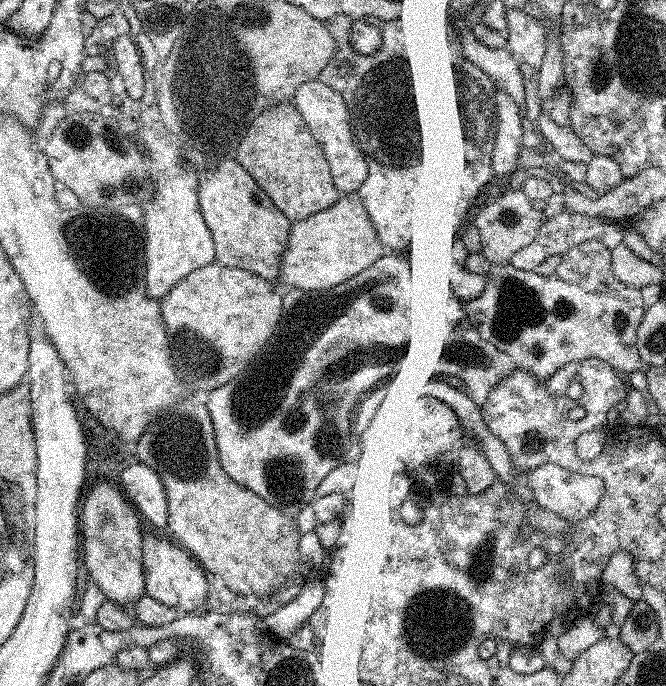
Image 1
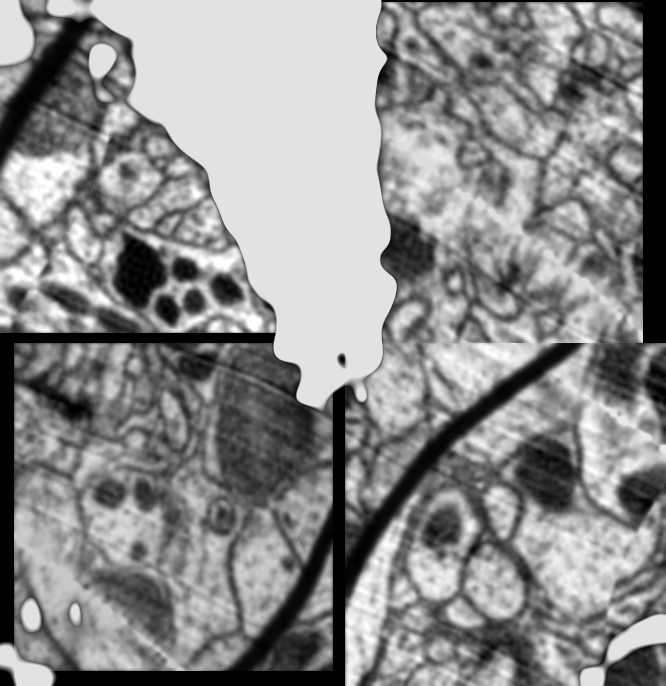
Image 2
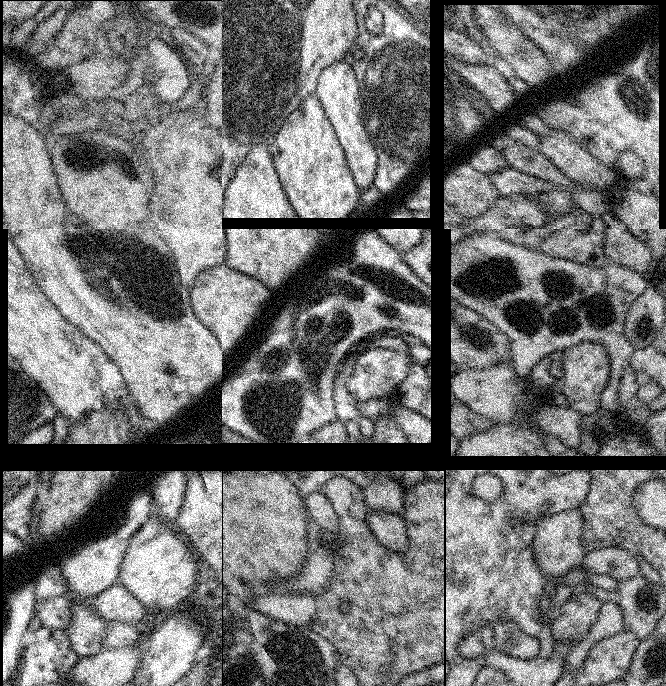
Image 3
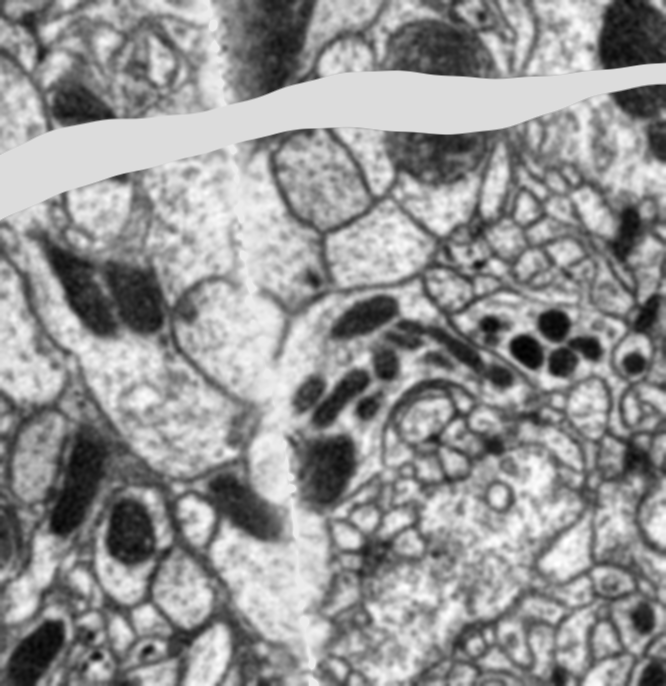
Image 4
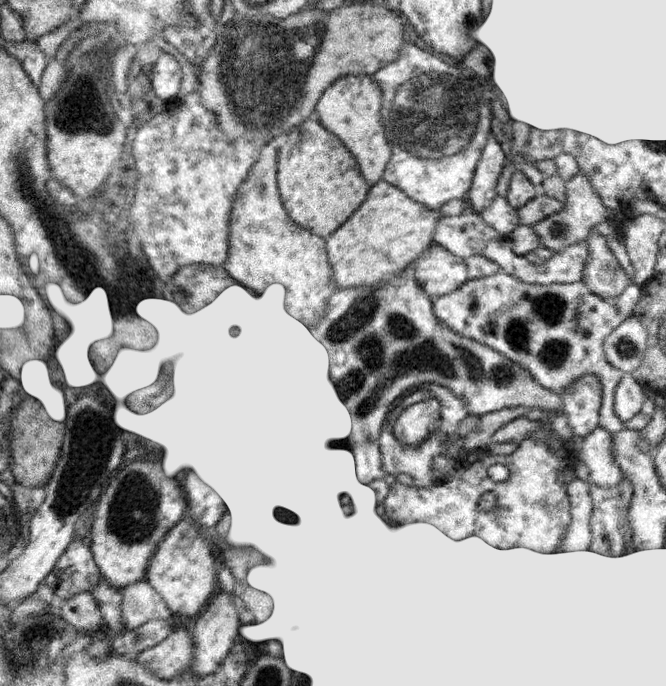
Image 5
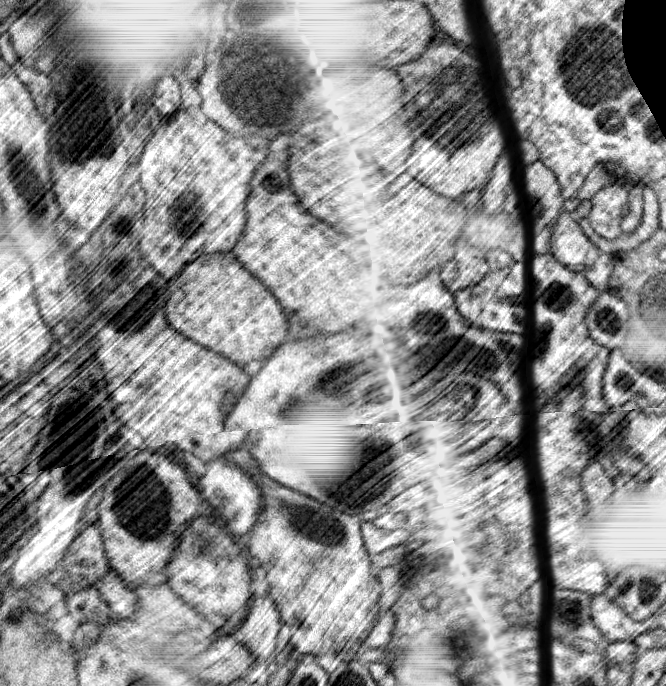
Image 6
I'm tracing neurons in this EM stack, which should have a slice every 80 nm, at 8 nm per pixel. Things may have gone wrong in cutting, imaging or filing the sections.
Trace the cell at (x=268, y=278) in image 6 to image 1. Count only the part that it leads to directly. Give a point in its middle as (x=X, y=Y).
(x=249, y=231)

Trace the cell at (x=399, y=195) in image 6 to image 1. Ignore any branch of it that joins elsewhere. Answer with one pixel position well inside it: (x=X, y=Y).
(x=323, y=251)

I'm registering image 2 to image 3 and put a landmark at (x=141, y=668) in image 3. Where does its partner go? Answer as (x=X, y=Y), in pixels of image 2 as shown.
(x=478, y=675)

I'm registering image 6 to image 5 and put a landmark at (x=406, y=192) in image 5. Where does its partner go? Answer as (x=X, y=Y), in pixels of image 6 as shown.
(x=427, y=189)

